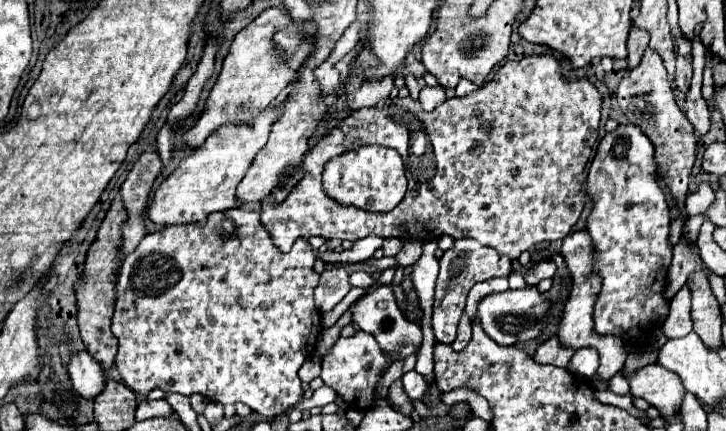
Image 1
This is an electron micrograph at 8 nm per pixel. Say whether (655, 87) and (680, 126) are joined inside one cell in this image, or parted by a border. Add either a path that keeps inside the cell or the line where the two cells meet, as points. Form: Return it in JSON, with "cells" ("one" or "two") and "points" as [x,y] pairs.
{"cells":"one","points":[[663,107]]}

